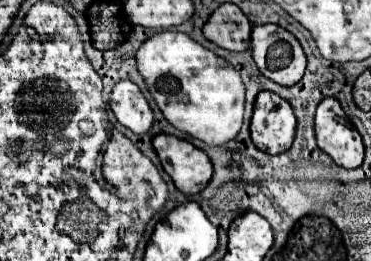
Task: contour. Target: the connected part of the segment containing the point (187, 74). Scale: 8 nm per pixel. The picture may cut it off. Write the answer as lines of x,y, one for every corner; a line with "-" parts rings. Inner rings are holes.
165,31
149,37
137,51
137,69
175,129
209,145
225,145
239,135
245,105
245,85
239,71
189,35

